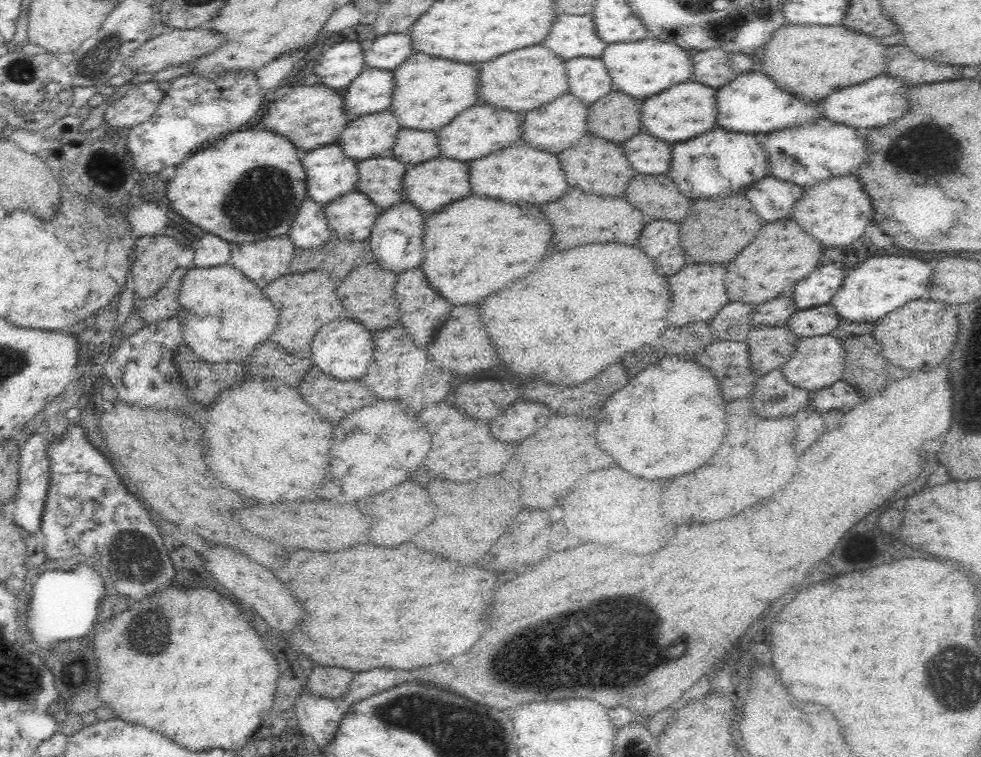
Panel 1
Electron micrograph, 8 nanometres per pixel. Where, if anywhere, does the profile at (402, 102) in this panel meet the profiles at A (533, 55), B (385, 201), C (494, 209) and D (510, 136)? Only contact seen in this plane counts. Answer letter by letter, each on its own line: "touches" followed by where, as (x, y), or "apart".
A: touches (477, 85)
B: apart
C: apart
D: touches (456, 115)

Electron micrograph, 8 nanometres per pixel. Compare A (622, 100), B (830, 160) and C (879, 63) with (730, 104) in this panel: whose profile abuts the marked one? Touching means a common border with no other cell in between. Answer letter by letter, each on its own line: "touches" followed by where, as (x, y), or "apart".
A: apart
B: touches (793, 126)
C: touches (784, 89)

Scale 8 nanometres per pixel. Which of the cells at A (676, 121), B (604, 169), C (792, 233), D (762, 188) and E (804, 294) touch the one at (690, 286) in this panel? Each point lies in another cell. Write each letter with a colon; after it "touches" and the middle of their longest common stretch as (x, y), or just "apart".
A: apart
B: apart
C: touches (725, 284)
D: apart
E: apart

